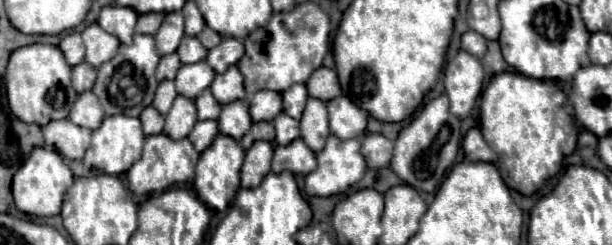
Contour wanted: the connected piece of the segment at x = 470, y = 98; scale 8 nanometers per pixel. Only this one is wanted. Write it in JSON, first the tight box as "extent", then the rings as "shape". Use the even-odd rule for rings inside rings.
{"extent":[443,50,483,118],"shape":[[[459,50],[459,54],[447,62],[443,74],[445,94],[451,102],[449,112],[457,118],[465,118],[477,102],[483,88],[483,66],[469,52]]]}

